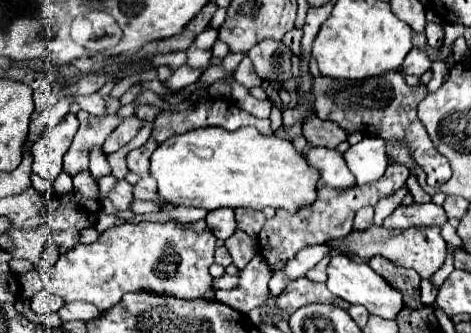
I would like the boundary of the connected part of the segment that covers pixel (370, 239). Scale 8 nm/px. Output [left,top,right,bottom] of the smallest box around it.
[327,226,445,278]

